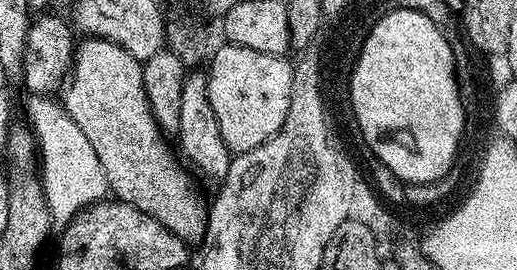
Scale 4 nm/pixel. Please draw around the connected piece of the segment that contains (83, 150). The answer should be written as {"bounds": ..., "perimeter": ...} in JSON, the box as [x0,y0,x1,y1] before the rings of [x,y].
{"bounds":[27,94,109,225],"perimeter":[[[29,94],[27,98],[27,126],[34,132],[34,139],[38,144],[38,180],[53,220],[64,225],[79,211],[101,202],[109,194],[106,173],[102,173],[98,153],[94,153],[86,133],[82,133],[82,129],[78,129],[78,124],[74,122],[74,117],[66,113],[63,102],[56,100],[55,103],[52,100],[54,98],[37,94]]]}

